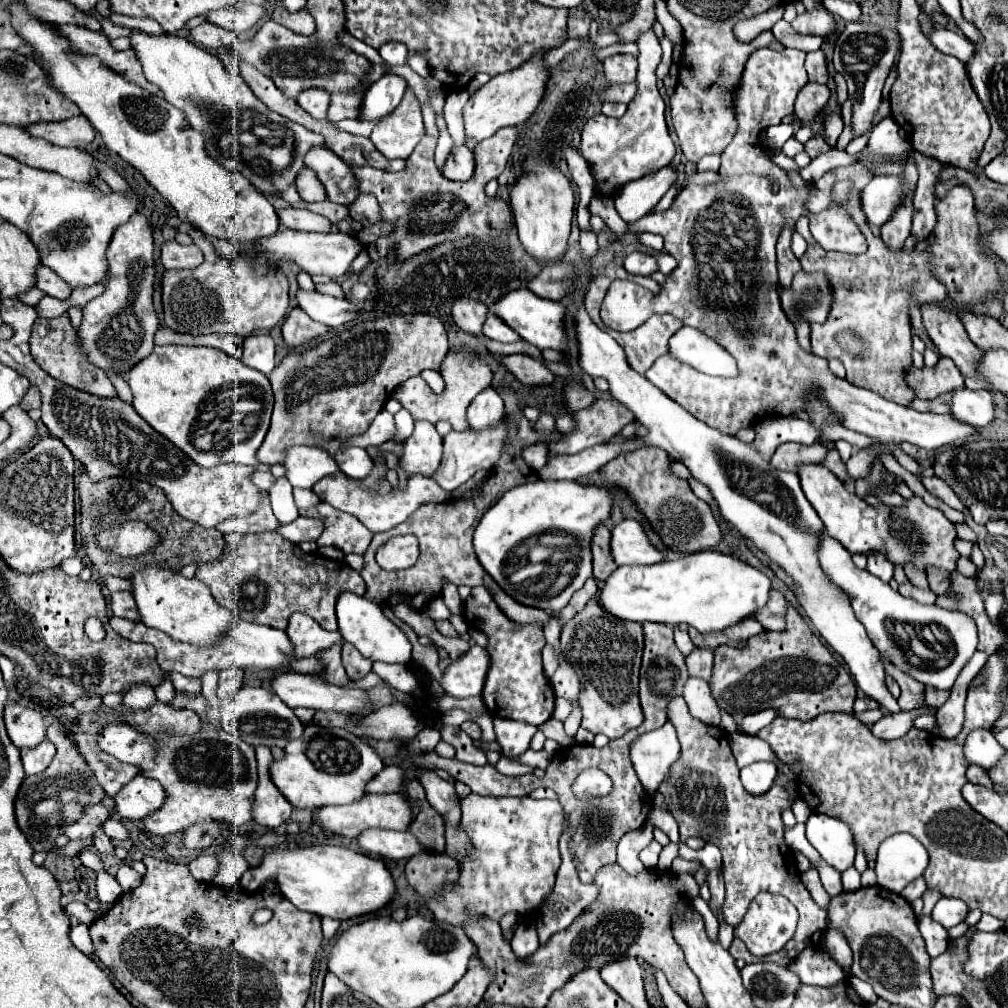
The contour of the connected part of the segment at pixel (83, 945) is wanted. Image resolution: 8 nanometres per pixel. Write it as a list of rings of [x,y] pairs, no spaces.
[[[77,924],[77,926],[71,926],[69,930],[69,938],[71,942],[87,956],[93,956],[93,948],[91,948],[91,940],[89,940],[89,926],[85,924]]]

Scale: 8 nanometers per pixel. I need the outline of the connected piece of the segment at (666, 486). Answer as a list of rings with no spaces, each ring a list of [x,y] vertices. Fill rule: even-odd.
[[[645,446],[635,452],[621,454],[615,460],[607,462],[601,468],[601,474],[607,480],[607,484],[623,486],[629,492],[629,496],[637,502],[639,510],[645,514],[645,518],[651,522],[651,526],[663,538],[663,544],[673,548],[675,552],[691,554],[691,552],[715,548],[723,540],[717,520],[711,514],[711,508],[703,500],[699,500],[693,494],[693,490],[689,488],[689,484],[685,482],[691,476],[689,470],[685,468],[685,464],[677,462],[677,460],[673,460],[669,464],[669,456],[661,448]],[[669,468],[675,476],[679,476],[683,480],[675,478],[669,472]]]

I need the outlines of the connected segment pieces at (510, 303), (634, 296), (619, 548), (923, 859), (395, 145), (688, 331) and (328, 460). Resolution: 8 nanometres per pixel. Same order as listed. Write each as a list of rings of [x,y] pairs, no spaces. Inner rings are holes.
[[[521,288],[515,292],[509,292],[507,296],[503,296],[497,304],[493,304],[489,308],[491,312],[495,312],[505,324],[509,324],[523,340],[527,340],[529,344],[537,346],[539,350],[545,348],[553,348],[557,352],[565,352],[567,350],[567,334],[565,334],[565,306],[561,302],[553,302],[553,300],[543,300],[539,296],[535,296],[531,290]]]
[[[615,280],[603,300],[601,320],[605,326],[619,332],[633,330],[633,324],[643,324],[647,318],[657,314],[651,308],[653,298],[655,294],[643,286],[629,280]]]
[[[623,520],[611,530],[611,554],[619,566],[623,564],[657,564],[663,554],[649,542],[643,524],[637,520]]]
[[[893,834],[883,840],[877,856],[877,882],[879,886],[901,892],[909,882],[921,876],[929,864],[925,846],[911,834]]]
[[[407,88],[399,108],[382,119],[369,138],[387,158],[409,158],[423,136],[425,128],[419,100],[413,90]]]
[[[683,326],[675,332],[675,336],[671,336],[669,352],[703,374],[735,378],[739,372],[735,358],[723,346],[705,336],[701,330],[689,326]]]
[[[293,446],[283,464],[287,468],[285,478],[299,488],[313,488],[323,476],[339,472],[335,460],[325,450],[309,446]]]

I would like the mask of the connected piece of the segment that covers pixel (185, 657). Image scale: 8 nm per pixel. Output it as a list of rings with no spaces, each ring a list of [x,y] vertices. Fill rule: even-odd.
[[[113,616],[111,620],[111,628],[131,640],[131,642],[147,642],[153,644],[157,652],[157,664],[161,666],[163,672],[179,672],[183,676],[195,676],[201,678],[207,670],[225,670],[231,666],[239,666],[239,668],[261,668],[261,670],[277,670],[281,666],[291,664],[295,658],[291,656],[293,652],[293,644],[287,636],[285,630],[277,630],[271,626],[261,626],[261,624],[253,624],[253,622],[245,622],[245,620],[237,620],[237,624],[233,626],[233,630],[229,632],[227,638],[223,638],[219,644],[211,646],[211,648],[191,648],[189,644],[179,644],[177,640],[169,640],[167,634],[159,632],[159,630],[151,630],[149,626],[145,626],[143,622],[131,622],[131,620],[123,620]]]

